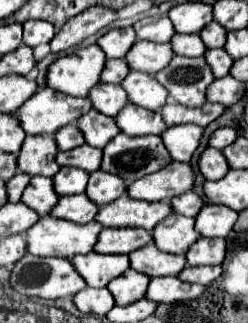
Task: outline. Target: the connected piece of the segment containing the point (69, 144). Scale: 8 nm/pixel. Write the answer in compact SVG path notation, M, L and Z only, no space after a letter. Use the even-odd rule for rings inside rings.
M71 123L71 125L65 125L63 129L57 131L55 141L57 141L57 147L61 151L69 151L69 149L75 149L75 147L83 145L85 137L81 135L81 129L75 123Z

